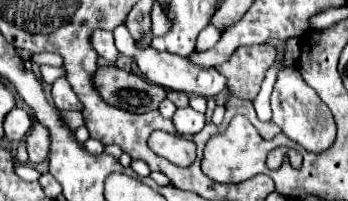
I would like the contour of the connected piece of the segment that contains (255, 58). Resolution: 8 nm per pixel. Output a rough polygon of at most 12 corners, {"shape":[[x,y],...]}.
{"shape":[[271,43],[241,47],[219,65],[231,95],[253,101],[277,59]]}

